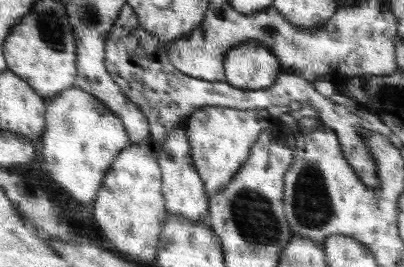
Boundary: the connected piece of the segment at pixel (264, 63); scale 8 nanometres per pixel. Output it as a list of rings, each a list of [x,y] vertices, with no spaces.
[[[256,42],[237,45],[227,54],[225,81],[240,89],[271,88],[282,71],[270,47]]]

